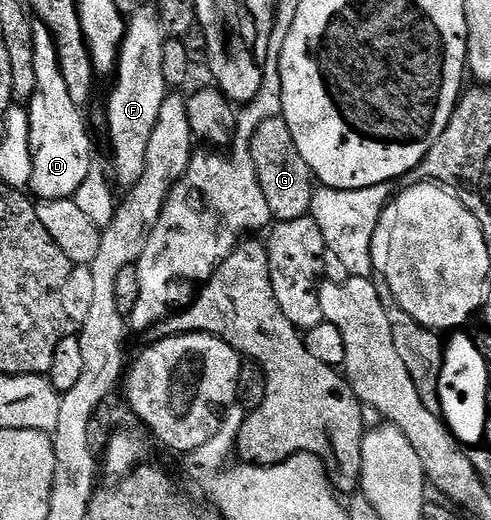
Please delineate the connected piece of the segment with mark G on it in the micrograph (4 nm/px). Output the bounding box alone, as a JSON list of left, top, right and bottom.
[250,116,314,222]

